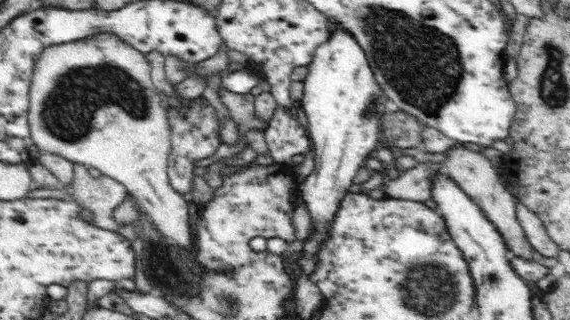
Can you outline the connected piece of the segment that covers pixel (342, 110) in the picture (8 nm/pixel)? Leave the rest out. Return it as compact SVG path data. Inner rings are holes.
M340 26L331 32L327 42L315 50L313 61L308 66L308 74L302 81L302 107L309 121L306 131L312 139L315 167L306 180L299 184L311 218L311 232L304 242L303 255L296 262L300 270L309 276L315 272L315 256L319 252L319 246L327 236L327 230L342 199L349 193L357 170L365 166L367 155L376 150L375 147L380 142L380 124L388 96L376 81L359 42Z

